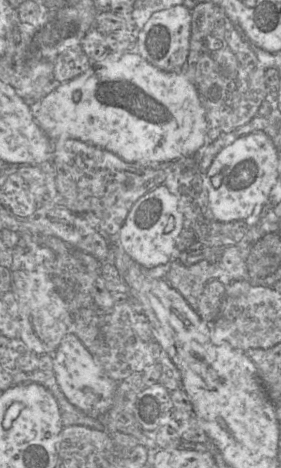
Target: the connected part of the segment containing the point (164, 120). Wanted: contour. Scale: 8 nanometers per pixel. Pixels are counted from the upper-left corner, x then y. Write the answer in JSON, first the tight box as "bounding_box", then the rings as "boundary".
{"bounding_box":[31,51,207,165],"boundary":[[[109,51],[101,60],[90,61],[84,73],[59,83],[36,105],[31,106],[35,121],[52,142],[57,139],[77,139],[139,165],[173,163],[194,155],[207,142],[207,119],[194,84],[182,73],[157,69],[138,53]]]}

